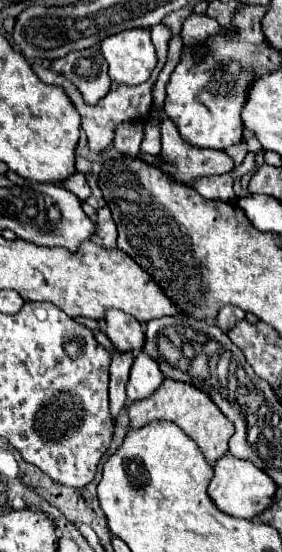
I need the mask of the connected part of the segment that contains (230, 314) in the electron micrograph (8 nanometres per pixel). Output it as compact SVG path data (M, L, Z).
M226 305L220 309L217 316L217 325L224 333L231 330L238 321L241 321L246 316L246 313L235 306Z

